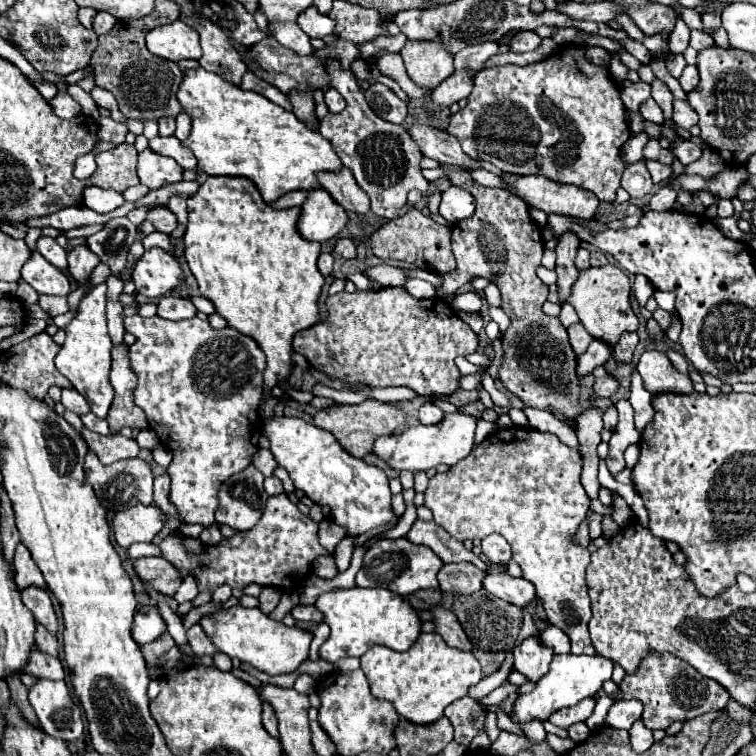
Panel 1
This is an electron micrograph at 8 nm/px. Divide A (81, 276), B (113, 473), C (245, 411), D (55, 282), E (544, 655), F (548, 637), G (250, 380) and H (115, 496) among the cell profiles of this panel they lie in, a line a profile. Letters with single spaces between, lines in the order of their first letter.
A
B H
C G
D
E
F

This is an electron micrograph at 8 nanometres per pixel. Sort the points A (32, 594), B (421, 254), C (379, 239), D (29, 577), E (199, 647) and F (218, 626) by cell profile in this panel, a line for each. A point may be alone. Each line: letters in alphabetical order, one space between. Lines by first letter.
A
B C
D
E
F

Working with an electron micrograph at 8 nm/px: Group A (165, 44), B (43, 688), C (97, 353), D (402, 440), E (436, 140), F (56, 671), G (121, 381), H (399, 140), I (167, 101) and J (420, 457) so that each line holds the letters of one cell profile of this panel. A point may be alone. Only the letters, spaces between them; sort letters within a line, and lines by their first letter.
A
B
C
D J
E
F
G
H
I

